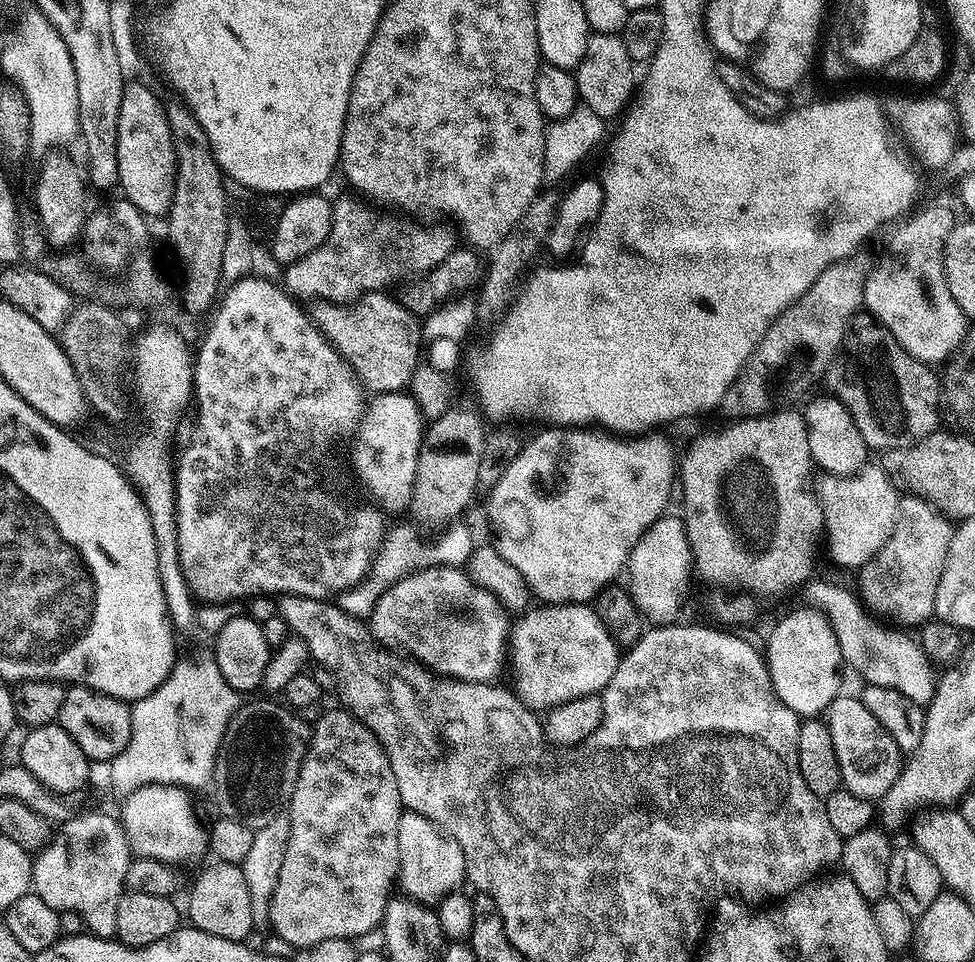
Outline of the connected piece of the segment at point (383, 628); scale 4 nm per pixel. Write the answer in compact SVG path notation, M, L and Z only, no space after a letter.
M457 566L455 568L427 568L426 570L422 570L421 572L415 572L414 574L410 574L409 576L403 576L403 578L400 579L400 581L398 581L396 584L391 584L389 588L384 589L382 598L378 598L378 602L372 608L372 614L370 617L370 635L377 644L383 646L385 649L399 650L401 653L409 652L409 654L412 655L414 659L416 659L413 661L415 661L417 665L423 666L425 669L427 669L429 673L435 674L437 677L447 678L449 680L464 680L468 684L490 684L497 679L497 677L495 676L503 670L504 658L506 662L506 657L509 655L510 652L510 620L508 622L508 619L510 619L510 613L508 609L500 605L500 603L498 602L498 598L494 598L494 594L490 594L490 590L486 590L482 586L478 586L475 582L473 582L471 576L468 575L467 571L465 571L463 567Z

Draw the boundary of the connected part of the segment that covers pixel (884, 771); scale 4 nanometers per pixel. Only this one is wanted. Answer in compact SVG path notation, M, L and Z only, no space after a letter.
M841 694L830 702L826 713L826 723L830 730L830 739L834 742L834 754L838 754L840 783L850 794L858 794L873 802L879 801L894 786L900 777L902 753L898 742L882 730L882 722L866 710L859 695Z

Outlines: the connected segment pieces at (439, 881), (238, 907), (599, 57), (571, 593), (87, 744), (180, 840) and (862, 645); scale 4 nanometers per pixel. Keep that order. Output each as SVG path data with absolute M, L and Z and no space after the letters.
M407 810L398 818L398 846L400 847L400 874L398 882L403 891L421 904L435 906L446 894L457 891L466 880L466 858L462 846L444 834L430 818Z
M209 863L209 868L200 872L200 877L192 884L192 893L188 896L186 920L191 927L202 930L226 940L247 941L252 932L252 903L250 886L246 886L243 867L239 864Z
M591 33L586 42L586 54L582 54L582 62L574 70L580 104L594 110L594 114L598 114L606 122L611 121L611 116L620 116L629 107L637 91L636 68L630 54L626 54L623 35Z
M548 426L545 432L537 434L533 440L525 439L523 441L518 458L514 458L514 462L510 462L510 466L506 466L506 471L503 472L502 478L498 478L498 482L494 487L487 493L488 496L488 520L492 523L492 532L496 535L494 539L494 546L498 550L498 554L502 554L502 558L506 558L506 562L511 562L515 568L522 573L522 578L526 578L528 583L528 589L532 592L533 597L537 601L543 602L545 605L549 604L588 604L589 602L595 601L597 594L602 591L607 584L613 583L617 579L616 575L625 571L628 563L628 555L634 550L634 546L638 542L638 538L642 538L642 534L646 534L646 530L650 530L650 526L659 524L662 517L665 515L664 512L668 508L668 499L672 496L672 488L674 492L674 485L678 480L678 452L672 449L672 444L664 436L659 436L659 431L653 430L647 434L637 435L635 438L621 438L619 435L613 434L608 430L601 430L596 426Z
M73 684L65 687L58 723L70 738L74 738L74 742L78 742L78 750L82 750L89 761L111 762L130 742L132 710L123 700L96 692L84 684Z
M149 786L132 792L123 801L118 819L136 856L185 866L208 852L208 833L205 825L200 825L188 796L185 789L175 786Z
M813 578L803 585L802 592L813 609L824 613L842 650L844 664L852 667L864 684L890 686L890 690L906 694L910 702L921 706L929 704L936 693L938 676L915 639L905 638L890 628L883 628L878 621L871 620L864 613L865 607L859 599L854 600L844 589L828 580Z

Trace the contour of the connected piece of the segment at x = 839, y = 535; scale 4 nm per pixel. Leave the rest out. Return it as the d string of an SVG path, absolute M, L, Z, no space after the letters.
M866 466L854 476L825 475L824 481L815 485L816 497L820 499L822 514L824 515L823 531L828 532L828 550L833 558L844 568L859 570L866 562L870 562L886 546L890 534L894 534L896 519L900 517L900 497L896 487L890 482L884 469L879 466Z

